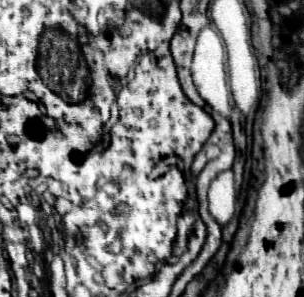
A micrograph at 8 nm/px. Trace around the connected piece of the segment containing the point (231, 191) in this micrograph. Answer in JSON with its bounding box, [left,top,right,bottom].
[209,171,235,225]

